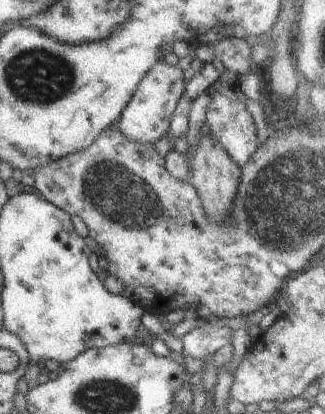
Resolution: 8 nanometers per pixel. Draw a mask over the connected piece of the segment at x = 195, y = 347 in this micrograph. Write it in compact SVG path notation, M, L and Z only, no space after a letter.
M206 322L182 336L184 354L202 361L212 357L220 348L232 342L232 329L215 327Z

